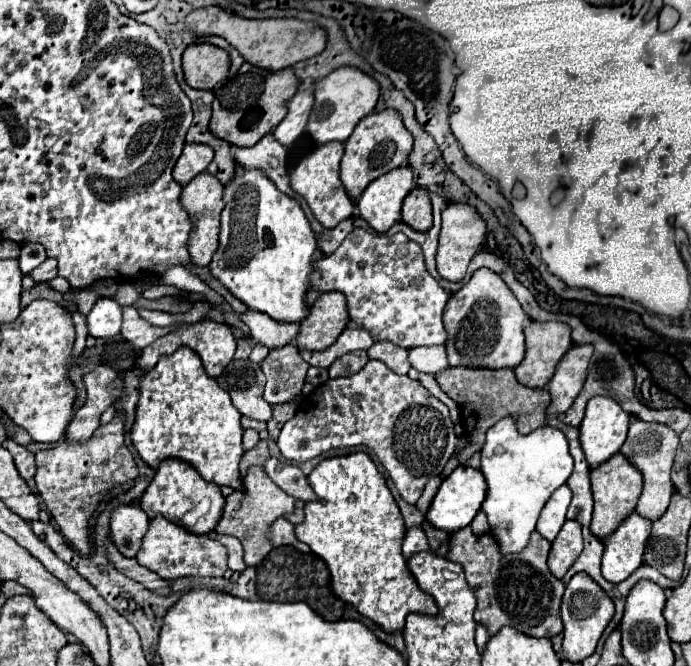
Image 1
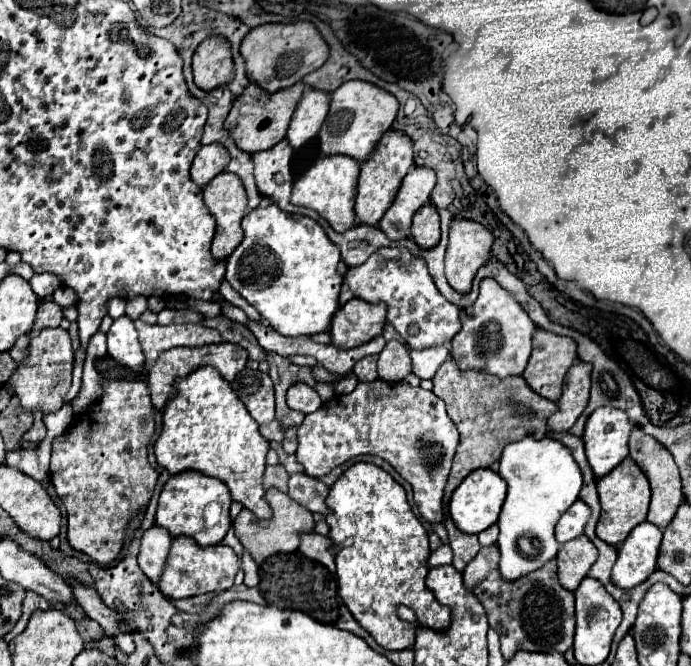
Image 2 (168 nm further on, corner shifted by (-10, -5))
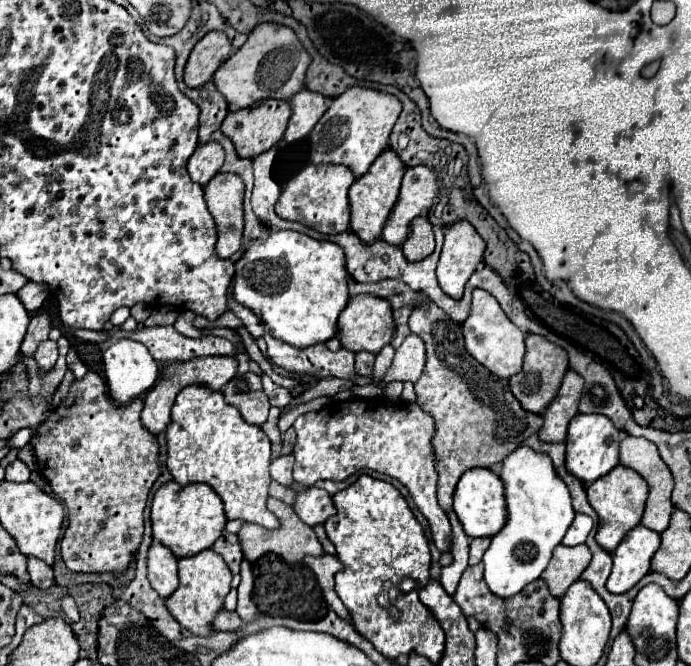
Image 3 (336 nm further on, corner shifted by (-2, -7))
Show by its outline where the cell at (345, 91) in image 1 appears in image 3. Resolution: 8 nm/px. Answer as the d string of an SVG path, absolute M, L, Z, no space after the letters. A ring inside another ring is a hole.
M350 87L350 91L346 89L342 95L330 101L328 111L314 125L310 133L310 161L316 165L346 165L356 177L362 177L374 163L374 159L390 147L390 133L394 123L398 121L400 111L402 103L390 93L366 87Z

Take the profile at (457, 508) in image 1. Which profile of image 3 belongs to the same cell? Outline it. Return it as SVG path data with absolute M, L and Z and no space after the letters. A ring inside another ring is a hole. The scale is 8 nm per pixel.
M468 469L454 491L454 511L464 527L464 533L474 539L474 537L494 537L498 529L506 525L506 497L504 497L504 487L502 479L492 473L490 469Z

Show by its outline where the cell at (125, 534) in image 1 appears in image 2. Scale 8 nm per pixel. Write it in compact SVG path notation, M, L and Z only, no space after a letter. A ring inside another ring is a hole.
M152 525L140 539L138 565L144 571L144 575L154 583L158 583L162 575L170 541L172 541L172 535L168 533L168 529L162 529L158 525Z

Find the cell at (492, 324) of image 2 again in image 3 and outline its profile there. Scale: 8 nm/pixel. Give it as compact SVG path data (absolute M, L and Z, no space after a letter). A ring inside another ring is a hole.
M474 289L472 293L472 311L468 319L462 325L464 331L464 343L468 353L482 363L486 369L490 369L494 375L510 379L522 369L524 359L524 339L526 335L506 317L506 313L500 309L498 301L484 289Z

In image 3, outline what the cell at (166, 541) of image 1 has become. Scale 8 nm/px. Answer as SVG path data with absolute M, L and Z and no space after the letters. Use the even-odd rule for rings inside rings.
M206 549L192 557L182 557L178 561L178 571L180 571L180 587L178 587L178 591L172 593L172 597L166 599L166 607L182 627L192 631L194 635L208 637L214 631L212 623L214 623L218 611L224 607L224 597L232 589L230 587L232 573L226 567L224 559L218 553L214 553L212 549Z

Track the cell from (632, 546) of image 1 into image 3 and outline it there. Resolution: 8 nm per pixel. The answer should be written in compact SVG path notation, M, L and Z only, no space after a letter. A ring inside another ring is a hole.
M642 525L634 527L612 553L614 565L606 581L606 589L616 595L630 591L650 571L650 559L658 547L660 533L654 533Z

